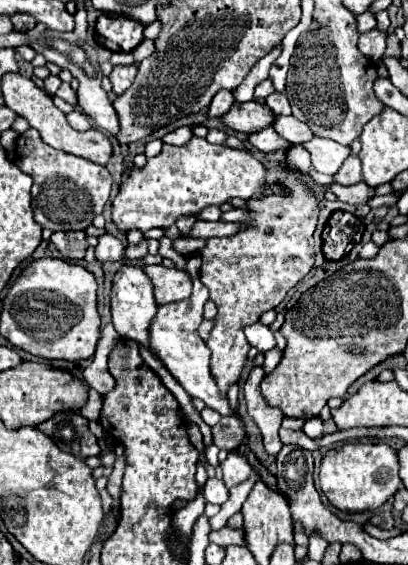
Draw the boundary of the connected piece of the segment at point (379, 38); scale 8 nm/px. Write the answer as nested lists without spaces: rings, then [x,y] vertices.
[[[371,29],[367,33],[361,33],[359,35],[359,51],[369,59],[379,61],[385,51],[385,39],[387,39],[387,33],[379,31],[379,29]]]

